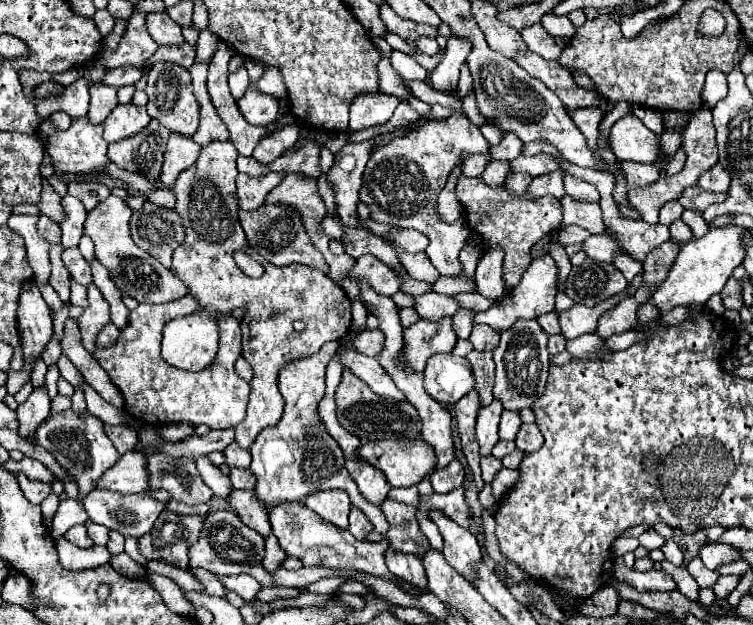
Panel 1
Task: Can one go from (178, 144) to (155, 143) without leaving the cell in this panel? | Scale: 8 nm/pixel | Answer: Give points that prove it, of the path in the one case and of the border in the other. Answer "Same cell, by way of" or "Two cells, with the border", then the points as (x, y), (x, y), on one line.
Two cells, with the border (158, 182), (159, 175), (162, 169), (164, 154), (167, 148), (167, 143), (170, 139), (170, 136), (173, 133)

